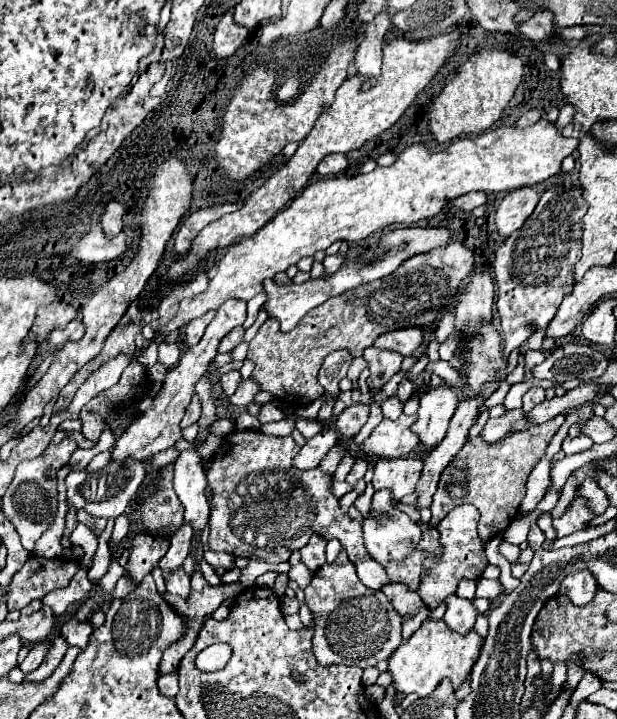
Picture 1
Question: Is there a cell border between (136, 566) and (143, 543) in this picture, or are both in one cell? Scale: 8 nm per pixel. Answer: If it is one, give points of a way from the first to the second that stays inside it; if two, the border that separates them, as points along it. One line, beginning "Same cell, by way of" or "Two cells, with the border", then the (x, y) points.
Same cell, by way of (140, 555)

